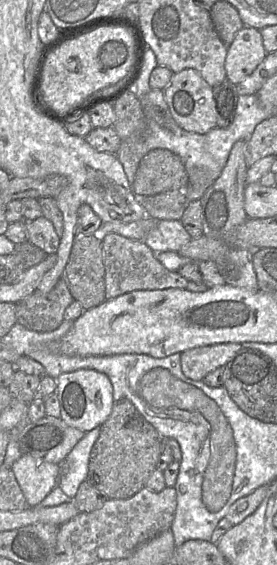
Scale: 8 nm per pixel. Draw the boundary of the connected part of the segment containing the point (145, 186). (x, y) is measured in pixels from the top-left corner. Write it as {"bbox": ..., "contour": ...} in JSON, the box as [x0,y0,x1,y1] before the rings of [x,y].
{"bbox":[131,148,188,196],"contour":[[[156,148],[146,153],[139,162],[131,183],[136,196],[153,196],[170,190],[184,190],[188,173],[175,153]]]}

